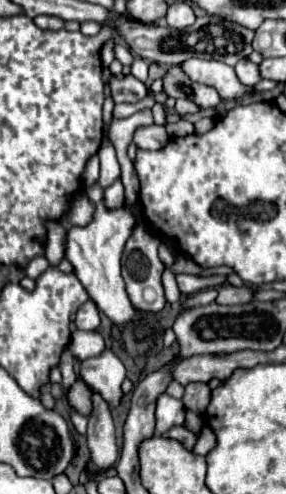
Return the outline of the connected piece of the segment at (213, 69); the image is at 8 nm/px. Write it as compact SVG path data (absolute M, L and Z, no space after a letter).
M187 59L179 67L181 67L181 71L185 71L185 75L189 75L189 79L201 81L203 85L209 85L209 87L215 87L223 101L243 97L245 93L253 91L251 87L245 87L245 85L239 83L233 67L229 67L221 61Z

